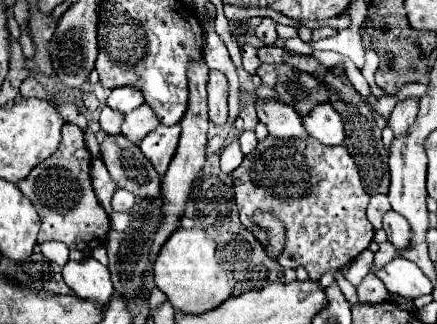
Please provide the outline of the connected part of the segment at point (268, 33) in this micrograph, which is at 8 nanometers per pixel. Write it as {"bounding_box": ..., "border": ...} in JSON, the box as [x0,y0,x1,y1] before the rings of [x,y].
{"bounding_box":[254,18,276,46],"border":[[[264,18],[262,22],[260,22],[260,26],[256,28],[256,32],[254,32],[254,36],[258,38],[258,40],[262,40],[266,46],[272,46],[274,42],[276,42],[276,24],[274,24],[274,20],[270,20],[270,18]]]}

